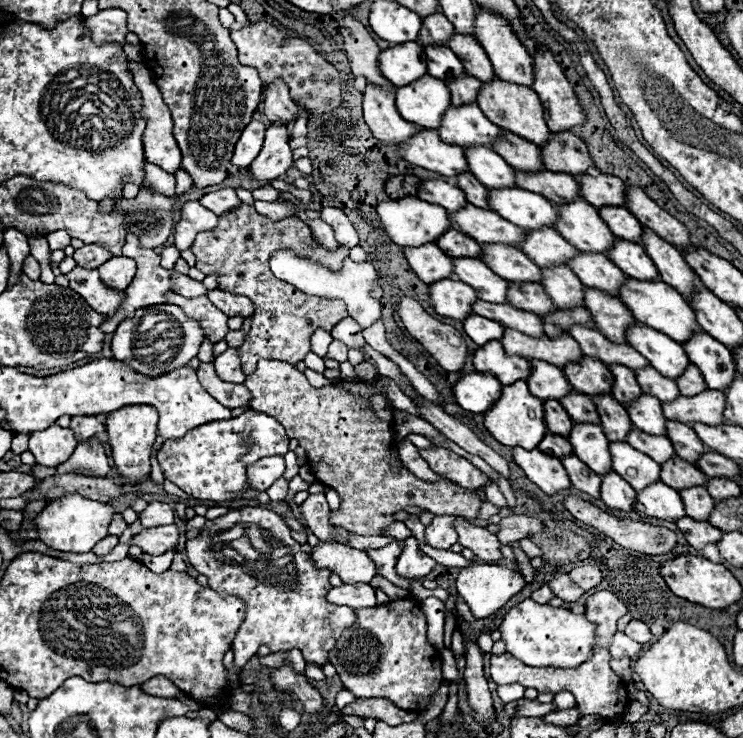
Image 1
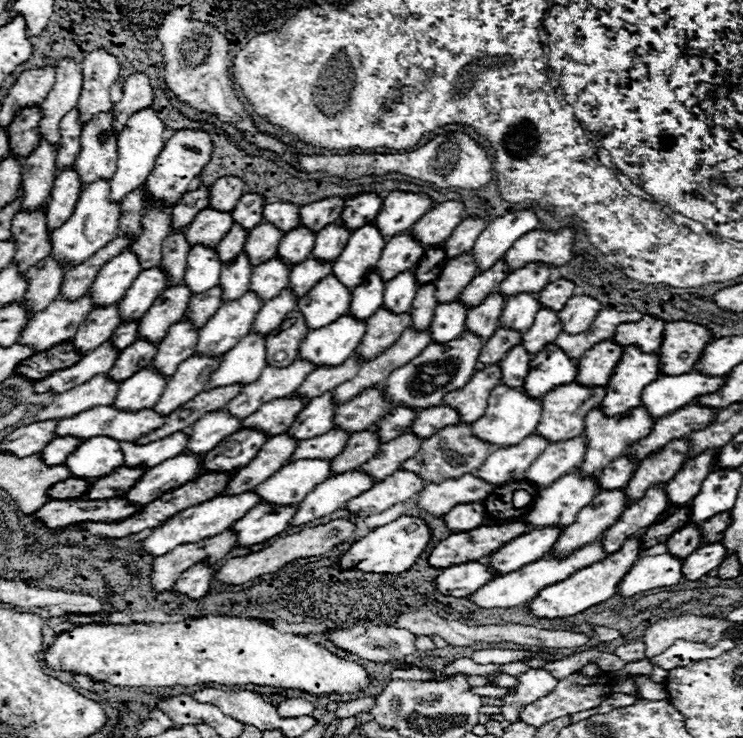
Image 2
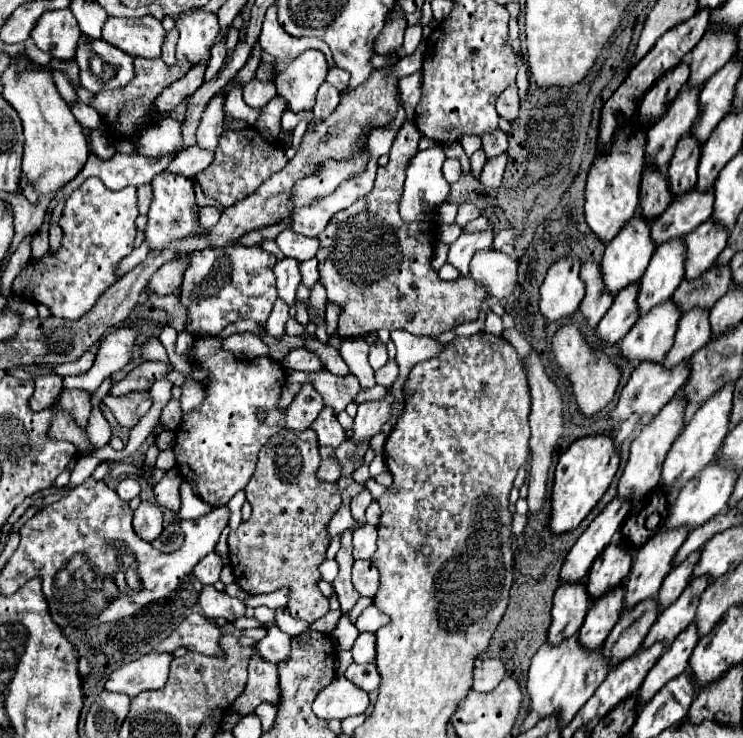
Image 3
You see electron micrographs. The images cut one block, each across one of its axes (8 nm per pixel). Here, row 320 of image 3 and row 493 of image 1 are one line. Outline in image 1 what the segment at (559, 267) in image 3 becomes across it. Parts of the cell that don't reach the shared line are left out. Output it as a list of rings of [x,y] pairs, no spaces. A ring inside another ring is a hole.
[[[514,448],[514,462],[526,472],[526,476],[546,494],[556,494],[560,490],[570,488],[570,478],[558,458],[548,458],[548,454],[540,454],[540,450],[524,450]]]

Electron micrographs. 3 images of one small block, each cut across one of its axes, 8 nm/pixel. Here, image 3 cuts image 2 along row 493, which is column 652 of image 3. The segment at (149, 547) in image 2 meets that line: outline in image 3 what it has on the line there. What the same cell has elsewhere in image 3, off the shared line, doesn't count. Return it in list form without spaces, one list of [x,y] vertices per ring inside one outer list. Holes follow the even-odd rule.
[[[636,212],[632,216],[632,220],[628,222],[628,226],[624,226],[624,230],[606,246],[606,252],[600,260],[600,274],[602,274],[602,282],[604,282],[604,288],[608,290],[608,294],[616,296],[626,286],[636,284],[640,280],[640,274],[644,274],[644,270],[654,254],[652,240],[648,238],[648,230],[650,230],[650,222],[644,220]]]

